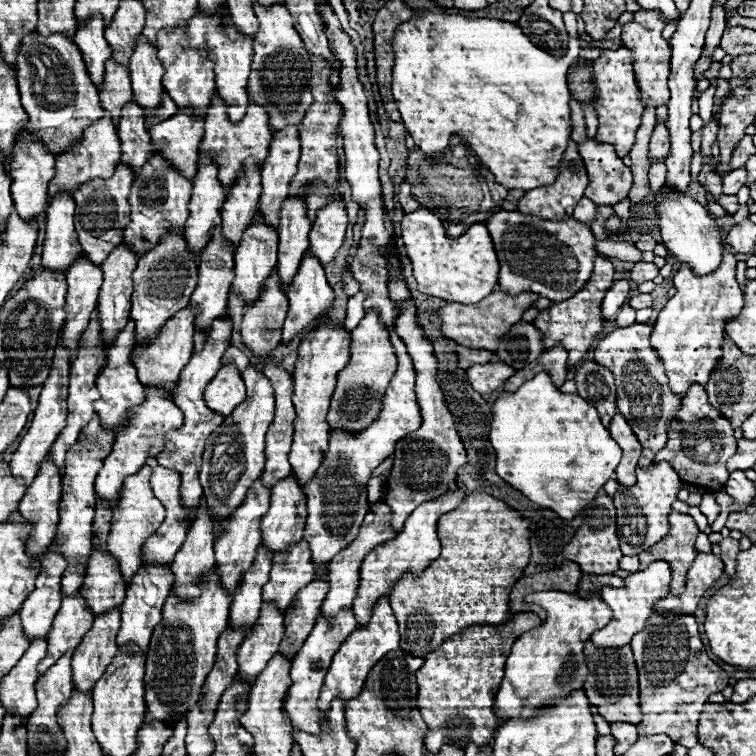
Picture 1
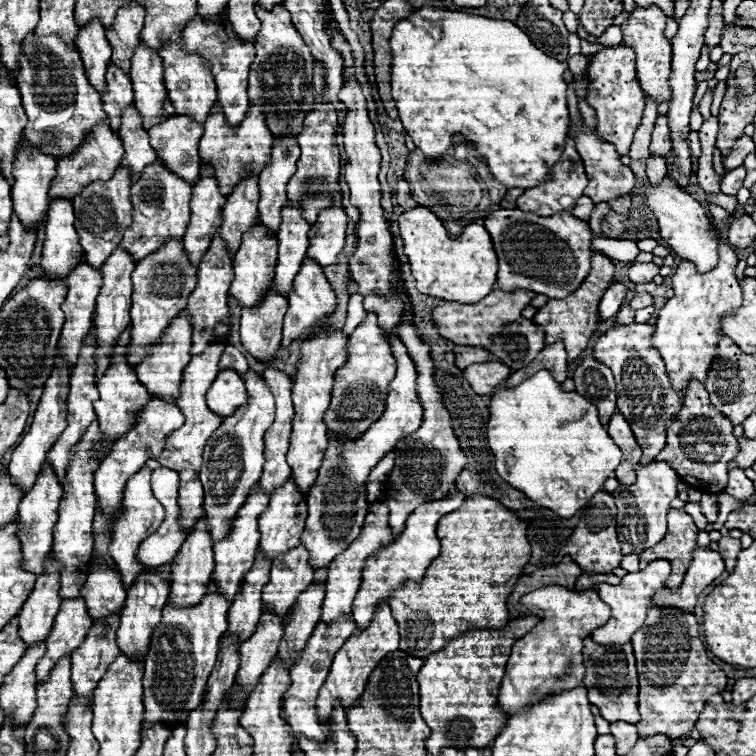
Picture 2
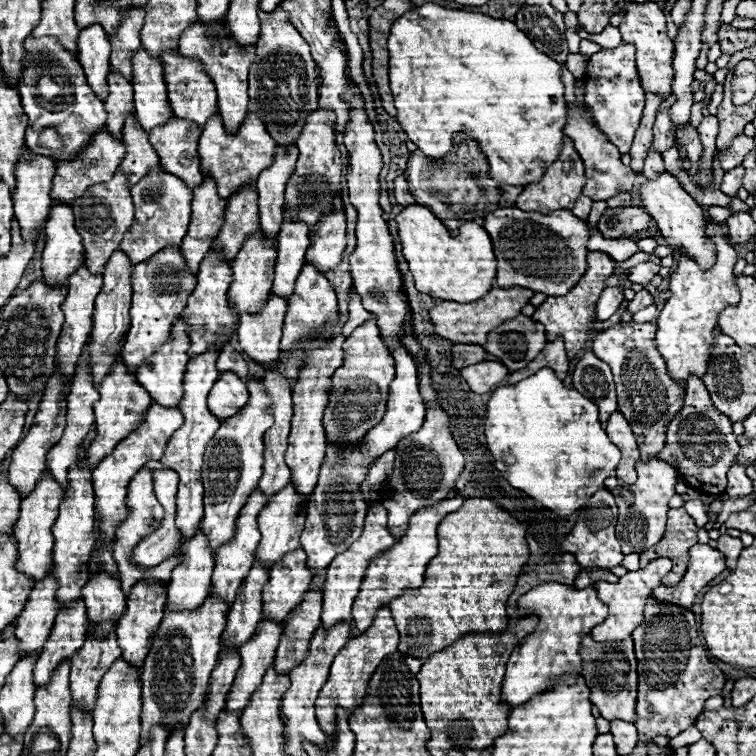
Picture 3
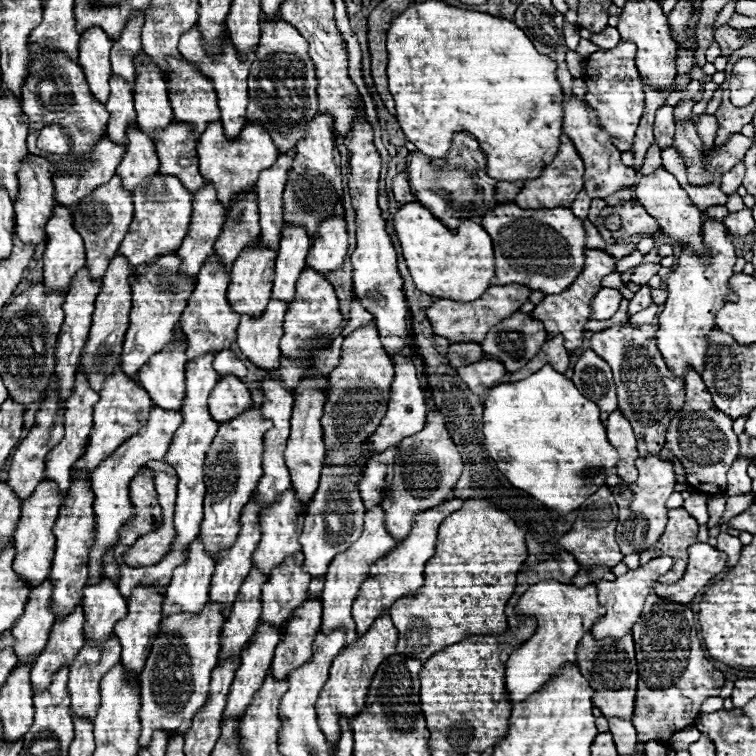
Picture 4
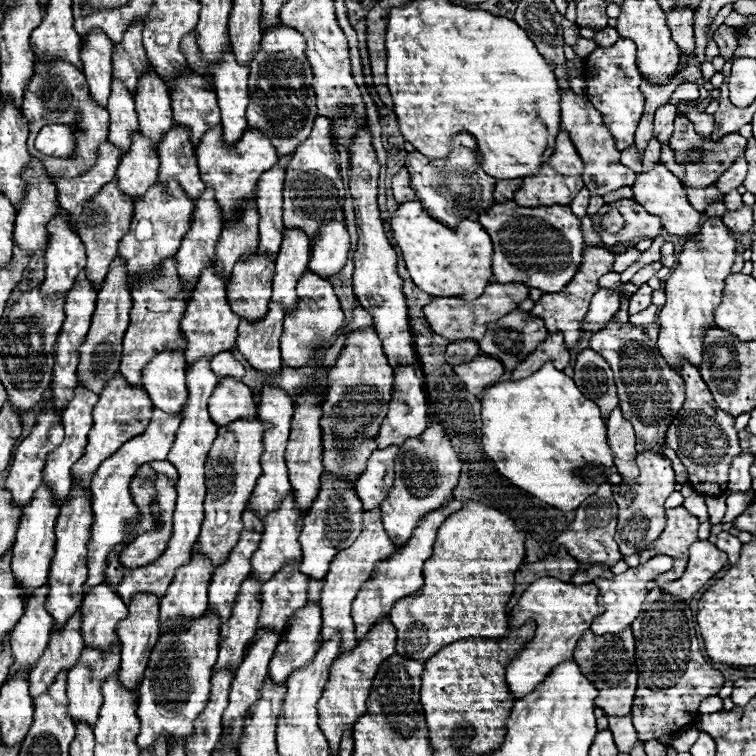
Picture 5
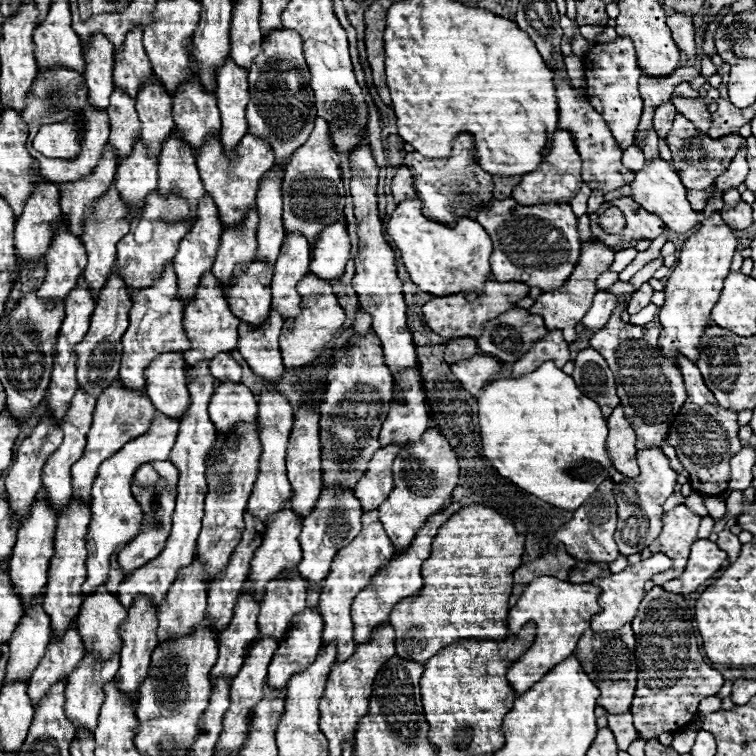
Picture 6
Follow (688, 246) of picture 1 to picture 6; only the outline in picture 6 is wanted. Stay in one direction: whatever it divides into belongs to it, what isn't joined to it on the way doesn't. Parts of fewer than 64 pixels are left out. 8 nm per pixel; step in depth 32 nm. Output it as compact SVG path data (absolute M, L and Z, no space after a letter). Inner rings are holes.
M652 158L644 164L642 170L634 172L634 180L628 184L632 190L632 200L638 202L644 210L656 214L662 218L662 222L666 224L666 228L670 228L672 232L690 232L692 228L696 228L698 220L698 212L694 212L686 200L686 188L680 180L680 176L670 168L670 164L662 158Z

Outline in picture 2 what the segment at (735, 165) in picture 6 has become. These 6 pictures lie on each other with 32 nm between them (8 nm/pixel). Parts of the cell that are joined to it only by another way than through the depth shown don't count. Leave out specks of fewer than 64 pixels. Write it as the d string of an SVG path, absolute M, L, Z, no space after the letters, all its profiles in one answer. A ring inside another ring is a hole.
M744 166L740 168L734 168L734 170L728 170L722 178L722 184L720 184L720 190L728 196L736 196L736 192L742 188L742 180L744 180L746 172L744 172Z

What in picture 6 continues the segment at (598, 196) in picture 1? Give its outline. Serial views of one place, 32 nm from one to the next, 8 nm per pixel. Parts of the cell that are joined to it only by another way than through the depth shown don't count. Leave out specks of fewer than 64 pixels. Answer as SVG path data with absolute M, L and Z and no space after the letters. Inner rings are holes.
M554 52L552 58L554 58L552 64L554 86L558 98L558 128L568 128L576 136L576 148L582 158L582 180L588 182L592 190L602 190L602 192L610 192L624 184L630 184L632 170L622 166L622 150L618 148L612 132L606 128L604 120L600 120L600 114L596 114L592 104L588 104L588 98L584 102L584 92L572 88L562 56Z

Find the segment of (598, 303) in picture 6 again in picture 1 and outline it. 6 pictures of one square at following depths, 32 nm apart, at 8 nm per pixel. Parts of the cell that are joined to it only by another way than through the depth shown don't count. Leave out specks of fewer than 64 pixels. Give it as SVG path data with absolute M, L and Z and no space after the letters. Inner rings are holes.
M626 278L616 280L602 300L602 316L610 318L610 316L618 314L618 310L622 308L622 304L628 298L628 292L630 292L630 280L626 280Z

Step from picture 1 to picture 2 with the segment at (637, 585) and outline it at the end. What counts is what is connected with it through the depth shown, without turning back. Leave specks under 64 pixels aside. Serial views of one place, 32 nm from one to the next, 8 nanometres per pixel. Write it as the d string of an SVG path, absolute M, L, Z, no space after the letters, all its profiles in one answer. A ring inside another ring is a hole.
M654 560L640 572L628 572L618 586L598 584L598 594L600 594L602 602L606 602L610 606L612 616L610 616L608 624L604 624L592 632L592 640L598 644L624 644L624 642L628 642L632 632L636 632L636 628L640 628L640 624L644 624L646 608L650 606L654 592L664 586L668 572L670 572L668 560Z

